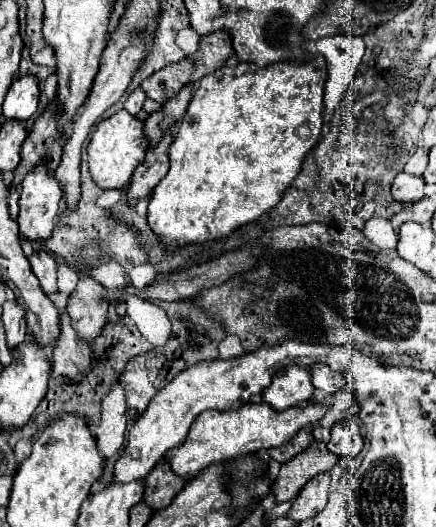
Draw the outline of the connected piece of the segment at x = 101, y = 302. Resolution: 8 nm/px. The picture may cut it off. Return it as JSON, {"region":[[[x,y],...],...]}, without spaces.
{"region":[[[84,275],[68,297],[66,311],[70,313],[72,325],[82,339],[94,339],[106,323],[110,303],[104,293],[106,287],[102,287],[94,277]]]}

